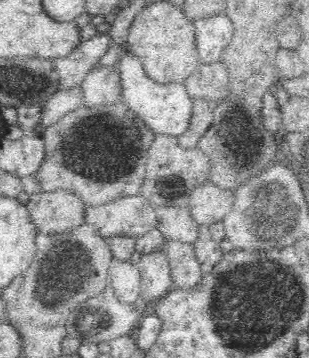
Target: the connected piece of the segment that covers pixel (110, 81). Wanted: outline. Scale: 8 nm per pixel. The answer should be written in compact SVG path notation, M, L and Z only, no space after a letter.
M103 65L91 69L82 81L87 104L117 103L122 98L120 75L115 66Z

